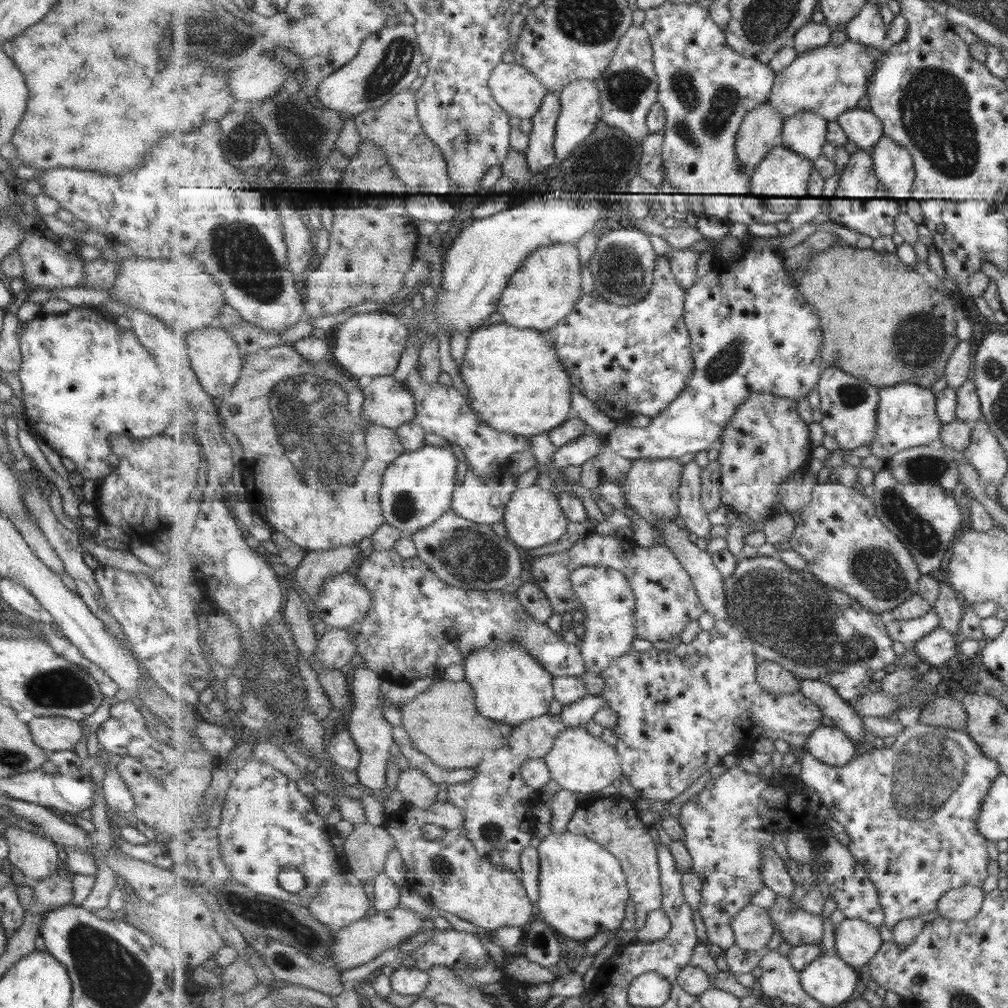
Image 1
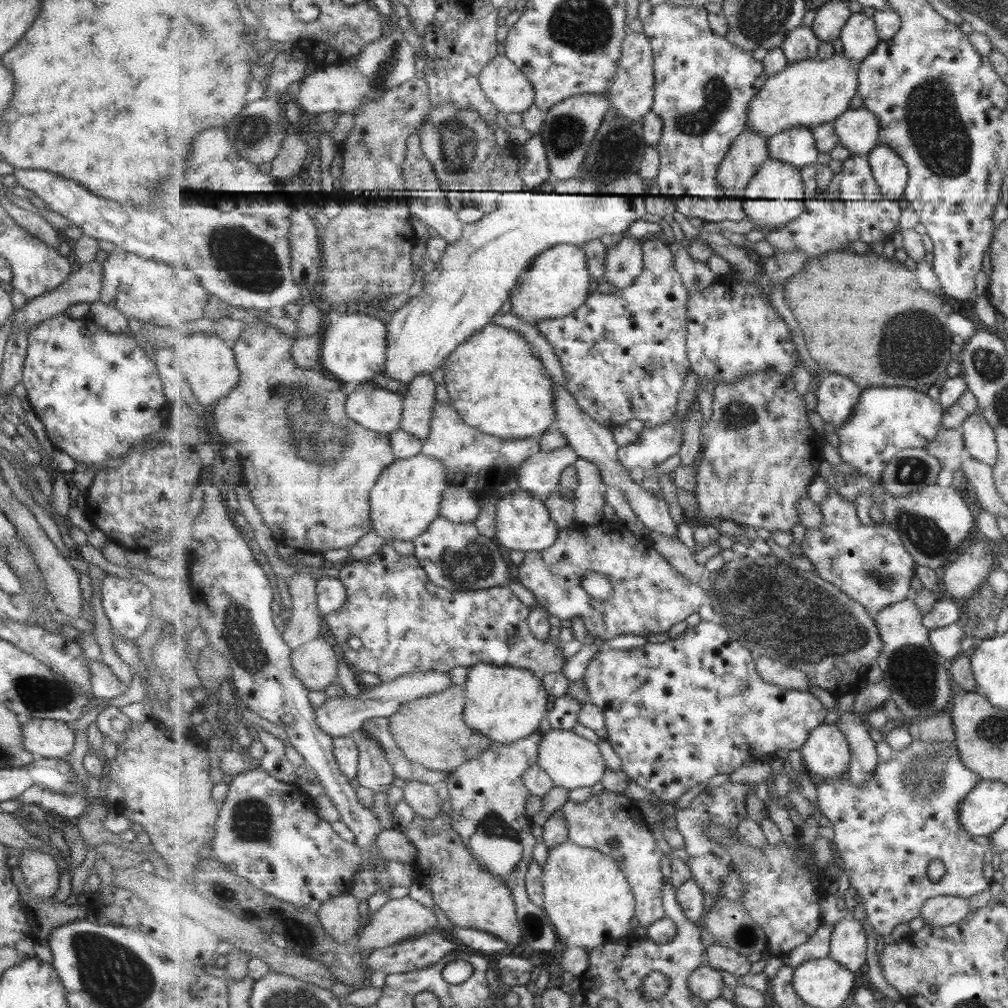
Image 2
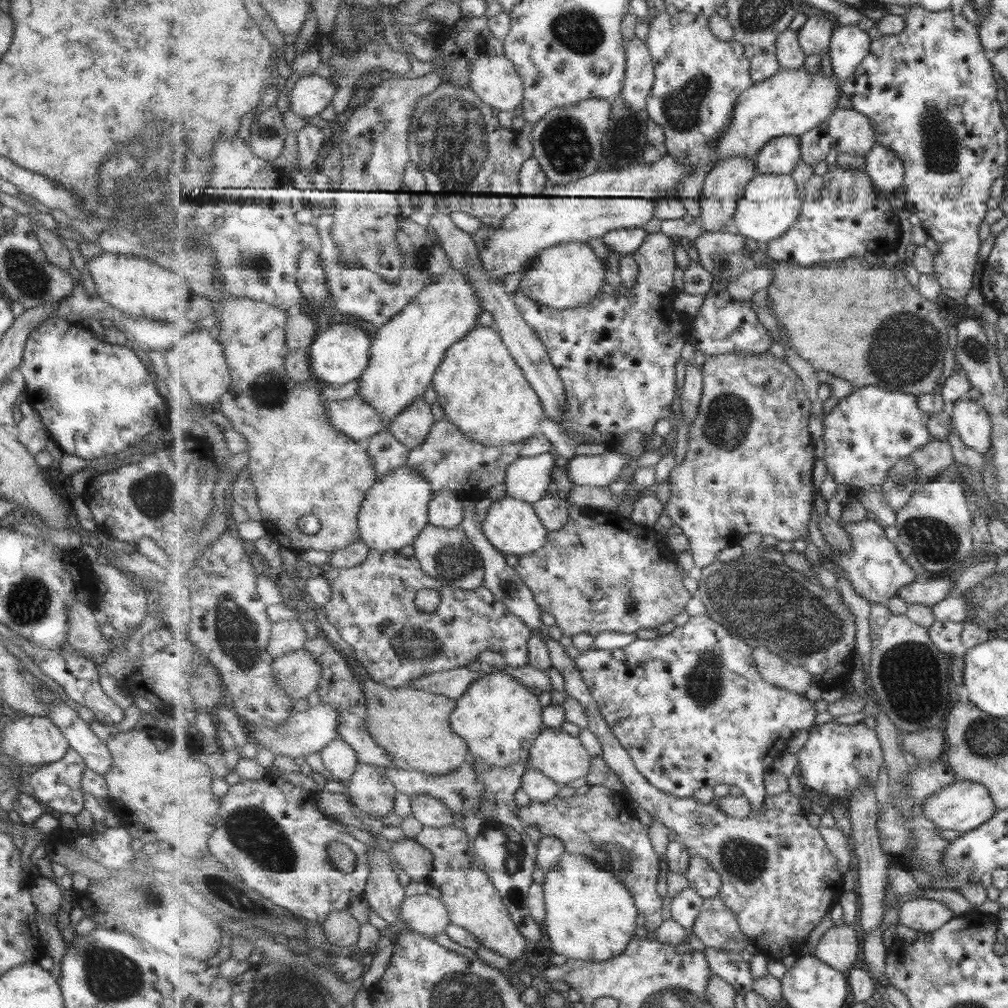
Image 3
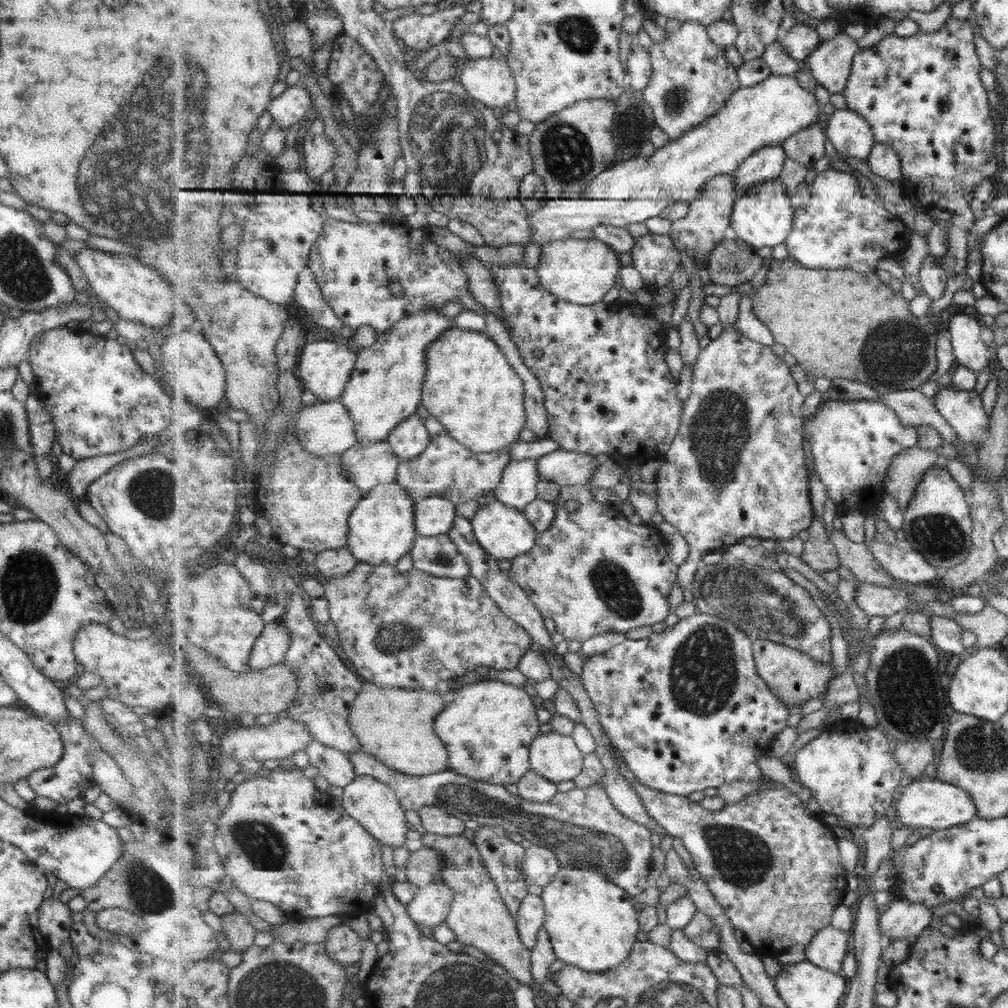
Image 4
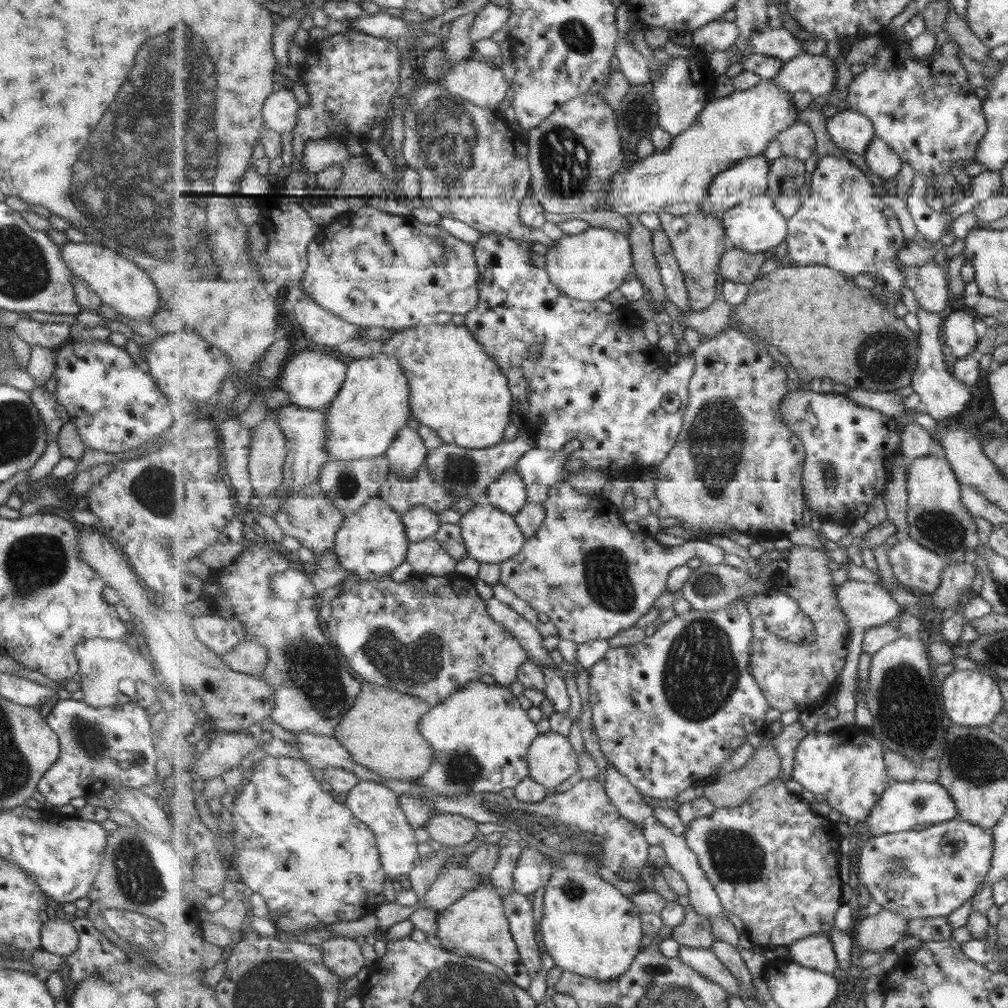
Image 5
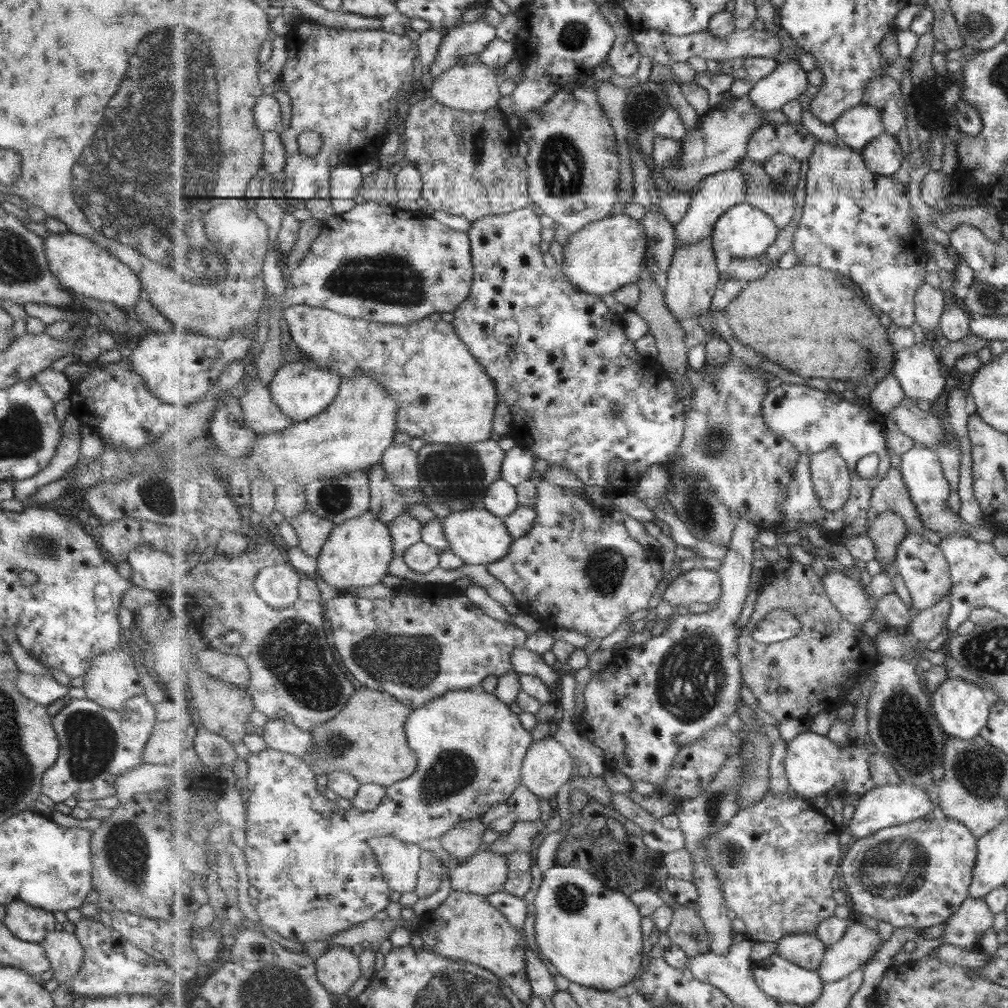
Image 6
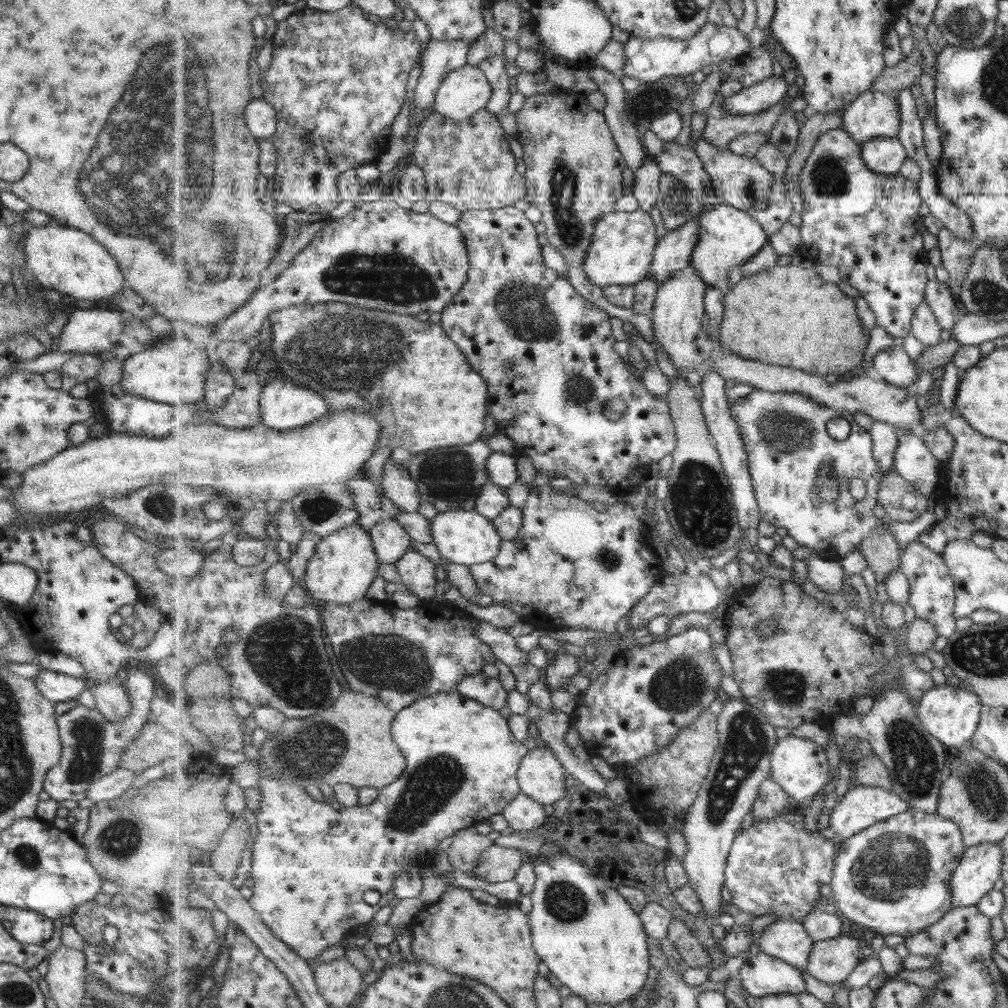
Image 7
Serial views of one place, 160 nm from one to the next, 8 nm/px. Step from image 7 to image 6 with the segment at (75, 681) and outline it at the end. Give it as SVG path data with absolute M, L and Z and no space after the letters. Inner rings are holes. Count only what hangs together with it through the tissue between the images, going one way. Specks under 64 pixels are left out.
M19 672L13 684L26 699L44 707L47 707L54 700L63 698L65 694L68 694L71 687L69 684L57 683L53 677L21 672Z

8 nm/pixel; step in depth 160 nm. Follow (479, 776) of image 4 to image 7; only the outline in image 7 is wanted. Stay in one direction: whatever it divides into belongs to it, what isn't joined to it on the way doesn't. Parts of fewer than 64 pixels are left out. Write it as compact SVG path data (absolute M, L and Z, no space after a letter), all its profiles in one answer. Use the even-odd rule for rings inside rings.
M456 690L449 693L436 693L435 695L426 696L424 699L419 699L411 706L401 710L396 716L397 720L392 724L392 735L396 740L397 746L404 752L407 768L405 769L405 776L401 775L395 782L380 789L380 796L378 800L371 805L358 805L350 808L341 808L335 810L330 808L328 801L323 800L317 802L309 796L309 792L297 785L289 785L283 783L280 778L277 778L268 766L264 764L264 760L259 760L258 764L262 768L261 780L257 788L260 790L262 798L259 806L259 813L256 818L258 820L257 828L259 835L254 840L252 846L252 866L249 876L253 879L253 895L248 899L251 906L260 914L261 920L264 924L279 938L283 943L288 944L301 958L304 958L308 963L314 967L313 960L325 952L327 948L341 944L341 938L347 937L349 930L357 930L357 926L367 925L370 923L375 914L385 908L393 898L396 897L396 878L401 871L405 871L407 867L417 867L423 869L425 872L431 870L434 863L437 846L441 840L447 837L453 837L461 830L477 825L479 821L485 821L491 818L494 814L502 814L505 807L522 794L520 788L520 781L518 780L518 770L521 766L521 761L524 756L528 754L527 746L517 740L517 737L509 728L508 718L501 716L501 712L497 709L491 708L488 705L481 704L480 701L473 700ZM367 890L376 890L380 893L380 901L376 905L369 905L365 902L363 894Z

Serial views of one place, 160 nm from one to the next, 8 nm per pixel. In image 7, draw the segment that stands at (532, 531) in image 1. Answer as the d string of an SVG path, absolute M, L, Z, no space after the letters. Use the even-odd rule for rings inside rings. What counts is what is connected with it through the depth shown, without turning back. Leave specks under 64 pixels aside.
M475 508L440 512L432 518L431 532L438 551L450 562L467 566L489 562L499 554L502 540L497 527Z

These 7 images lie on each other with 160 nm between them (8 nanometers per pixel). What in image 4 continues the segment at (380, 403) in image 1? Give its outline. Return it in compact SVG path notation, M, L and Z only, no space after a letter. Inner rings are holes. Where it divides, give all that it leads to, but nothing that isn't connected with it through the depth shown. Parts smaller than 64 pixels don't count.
M340 401L315 402L312 405L302 407L295 417L296 435L301 445L315 455L342 455L358 444L355 423L350 415L349 409Z

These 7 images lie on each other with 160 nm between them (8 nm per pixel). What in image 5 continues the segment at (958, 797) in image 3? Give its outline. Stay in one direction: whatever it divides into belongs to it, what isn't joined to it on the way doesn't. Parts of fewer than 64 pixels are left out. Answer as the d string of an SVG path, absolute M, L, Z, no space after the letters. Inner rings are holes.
M913 780L889 786L881 800L873 807L873 812L864 825L873 836L884 836L909 831L915 826L935 826L953 819L959 819L959 811L948 789L938 782Z

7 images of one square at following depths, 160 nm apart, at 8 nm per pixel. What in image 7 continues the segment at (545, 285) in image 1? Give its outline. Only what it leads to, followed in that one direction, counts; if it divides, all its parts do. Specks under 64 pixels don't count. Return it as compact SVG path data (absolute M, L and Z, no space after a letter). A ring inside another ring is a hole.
M641 208L635 212L610 212L596 224L596 234L583 269L601 289L613 285L636 285L649 276L659 243L657 229L653 217Z

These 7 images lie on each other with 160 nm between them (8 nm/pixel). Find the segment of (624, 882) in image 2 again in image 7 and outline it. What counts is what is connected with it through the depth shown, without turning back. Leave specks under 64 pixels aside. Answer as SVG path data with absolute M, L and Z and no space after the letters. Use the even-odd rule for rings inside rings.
M549 855L537 857L535 862L535 873L537 880L534 891L531 894L532 910L530 911L529 920L531 921L532 940L535 944L537 954L540 960L549 968L549 971L567 988L571 994L585 999L587 1002L599 1002L601 1004L610 1004L617 1006L625 1000L634 1000L638 994L645 990L648 984L648 977L651 975L652 962L649 952L649 937L645 931L640 913L629 904L629 901L618 891L611 888L607 881L595 876L591 870L581 864L579 860L568 855Z

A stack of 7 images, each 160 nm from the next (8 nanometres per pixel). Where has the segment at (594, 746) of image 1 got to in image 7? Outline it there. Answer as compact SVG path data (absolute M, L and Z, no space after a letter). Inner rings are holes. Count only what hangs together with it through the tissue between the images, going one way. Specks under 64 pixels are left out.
M542 744L528 751L518 770L522 794L541 805L557 804L565 798L567 775L556 752Z

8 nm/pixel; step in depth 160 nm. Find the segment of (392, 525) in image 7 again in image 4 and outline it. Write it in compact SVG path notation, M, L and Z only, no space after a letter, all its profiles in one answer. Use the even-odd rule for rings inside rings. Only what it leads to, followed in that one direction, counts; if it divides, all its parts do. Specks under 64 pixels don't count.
M447 498L423 499L416 505L416 529L422 536L439 536L453 528L458 517L457 504Z

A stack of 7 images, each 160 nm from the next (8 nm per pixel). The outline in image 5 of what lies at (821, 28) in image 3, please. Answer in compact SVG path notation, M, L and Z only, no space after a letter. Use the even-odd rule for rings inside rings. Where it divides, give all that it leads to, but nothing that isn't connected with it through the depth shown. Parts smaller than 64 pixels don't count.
M764 28L764 31L753 33L752 52L755 54L766 54L783 60L785 63L792 58L795 58L799 53L804 52L805 43L797 40L787 28Z

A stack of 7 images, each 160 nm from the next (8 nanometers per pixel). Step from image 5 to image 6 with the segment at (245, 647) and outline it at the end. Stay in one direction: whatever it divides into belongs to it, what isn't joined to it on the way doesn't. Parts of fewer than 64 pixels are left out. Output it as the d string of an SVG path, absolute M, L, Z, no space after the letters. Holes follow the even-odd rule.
M201 648L198 650L198 663L200 668L217 680L222 680L235 686L249 685L251 680L251 669L248 662L234 654Z

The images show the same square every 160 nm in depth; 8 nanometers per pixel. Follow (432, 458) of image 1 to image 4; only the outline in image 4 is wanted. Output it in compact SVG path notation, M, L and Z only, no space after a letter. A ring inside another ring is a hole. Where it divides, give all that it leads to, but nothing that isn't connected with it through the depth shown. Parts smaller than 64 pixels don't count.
M398 482L378 484L363 497L349 517L350 535L347 548L359 562L381 566L397 564L403 556L412 551L414 540L418 535L416 529L415 502Z

